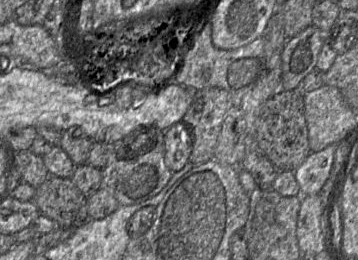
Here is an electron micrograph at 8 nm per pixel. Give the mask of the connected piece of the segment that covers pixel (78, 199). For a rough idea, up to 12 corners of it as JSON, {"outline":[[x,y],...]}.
{"outline":[[49,175],[33,201],[59,228],[89,219],[87,197],[71,178]]}

